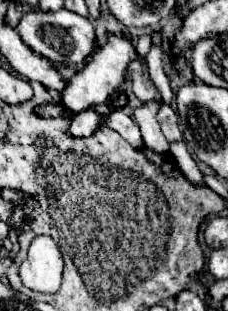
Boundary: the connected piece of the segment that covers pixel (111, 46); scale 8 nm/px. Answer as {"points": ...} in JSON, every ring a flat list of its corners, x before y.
{"points":[[110,36,108,42,84,64,82,70,78,70,64,86,64,90,60,92,62,98,58,102,48,102,48,104,42,104,42,106,36,106,34,112,40,116,40,118,58,118,62,116,64,112,82,112,86,108,92,108,96,104,104,104,108,102,108,98,120,88,120,84,124,82,126,78,126,68,128,68,128,62,136,56,136,50,134,50,134,44,124,38,124,36]]}

